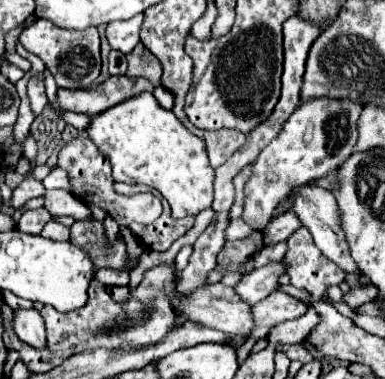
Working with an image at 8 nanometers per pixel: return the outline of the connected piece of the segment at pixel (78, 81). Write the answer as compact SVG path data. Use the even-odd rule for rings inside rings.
M38 19L20 33L22 45L38 55L52 71L58 87L64 89L88 89L100 75L100 35L96 27L88 29L62 29L48 19Z

